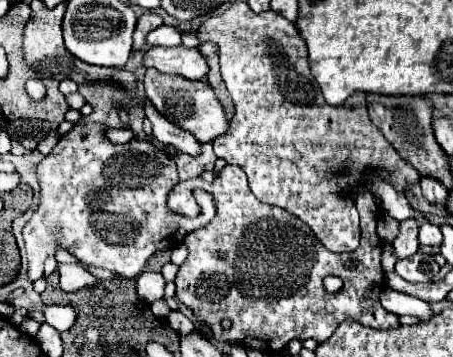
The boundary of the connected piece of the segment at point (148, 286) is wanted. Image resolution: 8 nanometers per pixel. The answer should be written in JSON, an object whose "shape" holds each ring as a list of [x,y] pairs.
{"shape":[[[150,271],[140,273],[138,275],[138,297],[146,303],[158,301],[164,295],[164,285],[166,285],[166,281],[164,281],[162,273],[150,273]]]}

